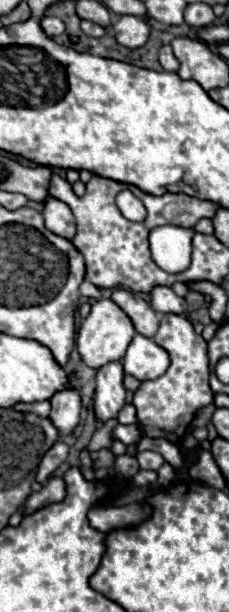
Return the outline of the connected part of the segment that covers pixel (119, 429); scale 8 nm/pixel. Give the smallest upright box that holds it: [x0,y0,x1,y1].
[113,423,141,445]

